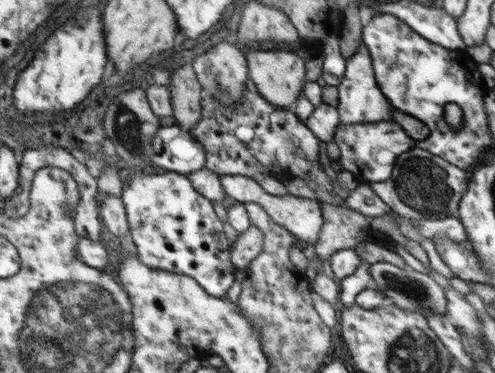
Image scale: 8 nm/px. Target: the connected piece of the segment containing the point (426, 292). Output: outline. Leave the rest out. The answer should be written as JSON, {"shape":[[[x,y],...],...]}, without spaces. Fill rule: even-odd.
{"shape":[[[378,262],[369,265],[371,277],[370,286],[380,290],[385,299],[391,304],[404,311],[416,312],[423,315],[424,319],[433,313],[446,315],[446,296],[444,289],[432,280],[427,274],[423,274],[418,268],[396,267],[390,263]]]}

